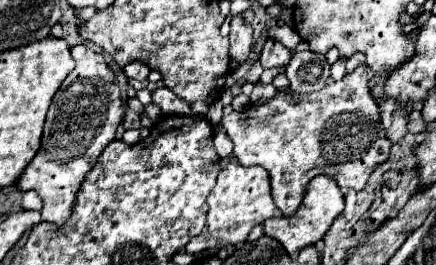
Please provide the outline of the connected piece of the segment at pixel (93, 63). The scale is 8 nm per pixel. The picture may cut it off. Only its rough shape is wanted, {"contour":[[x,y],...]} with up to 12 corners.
{"contour":[[74,45],[42,147],[16,181],[70,219],[126,111],[104,55]]}

